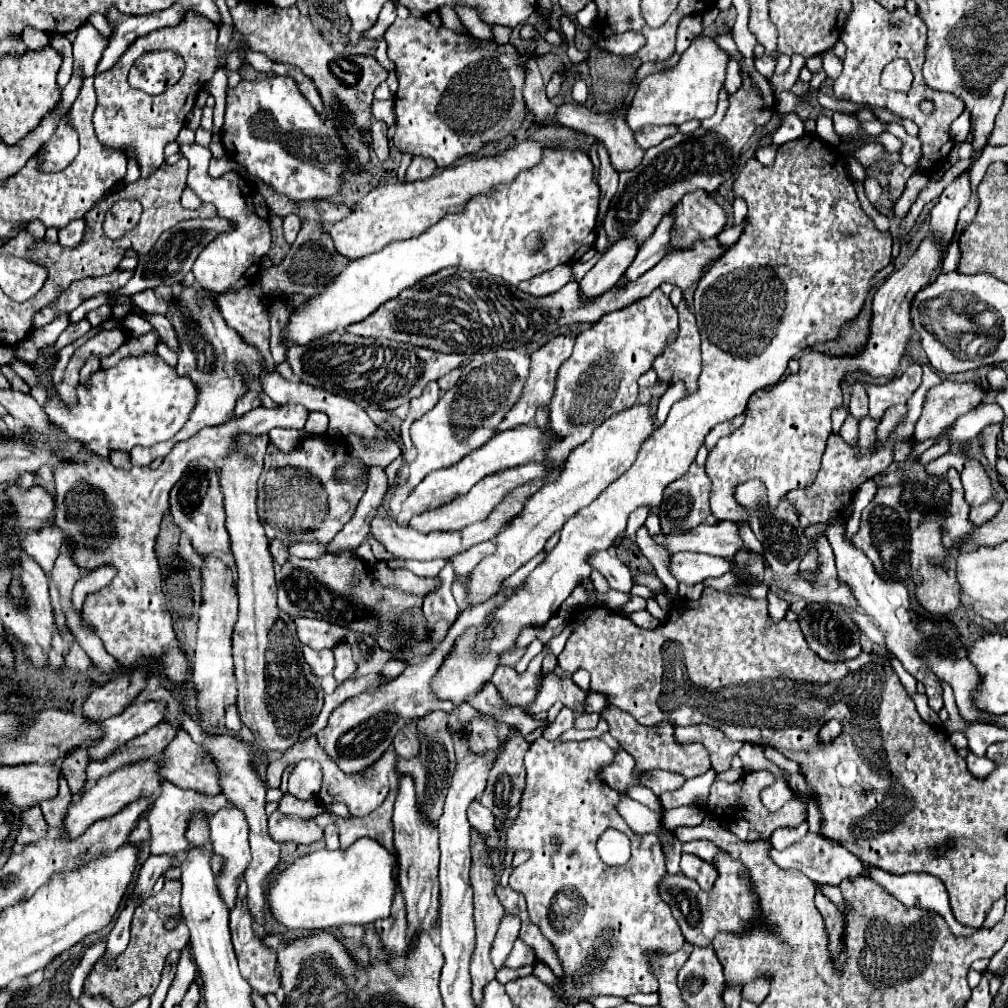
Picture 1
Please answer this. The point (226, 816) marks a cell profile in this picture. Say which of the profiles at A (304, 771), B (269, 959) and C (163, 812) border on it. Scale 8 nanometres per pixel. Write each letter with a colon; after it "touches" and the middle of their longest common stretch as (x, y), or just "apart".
A: apart
B: touches (236, 894)
C: touches (219, 810)

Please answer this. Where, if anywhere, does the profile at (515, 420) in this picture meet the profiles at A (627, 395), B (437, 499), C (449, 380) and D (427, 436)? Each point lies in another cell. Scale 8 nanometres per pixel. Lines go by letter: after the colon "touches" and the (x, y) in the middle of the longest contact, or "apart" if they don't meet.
A: touches (560, 367)
B: touches (513, 429)
C: apart
D: touches (519, 395)

